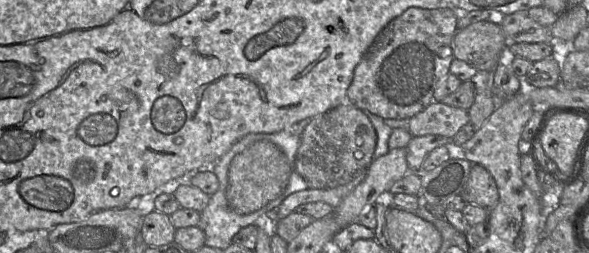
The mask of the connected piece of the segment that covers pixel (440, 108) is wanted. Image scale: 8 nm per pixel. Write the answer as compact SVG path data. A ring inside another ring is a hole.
M434 102L408 120L413 137L440 135L453 138L469 122L468 111Z

